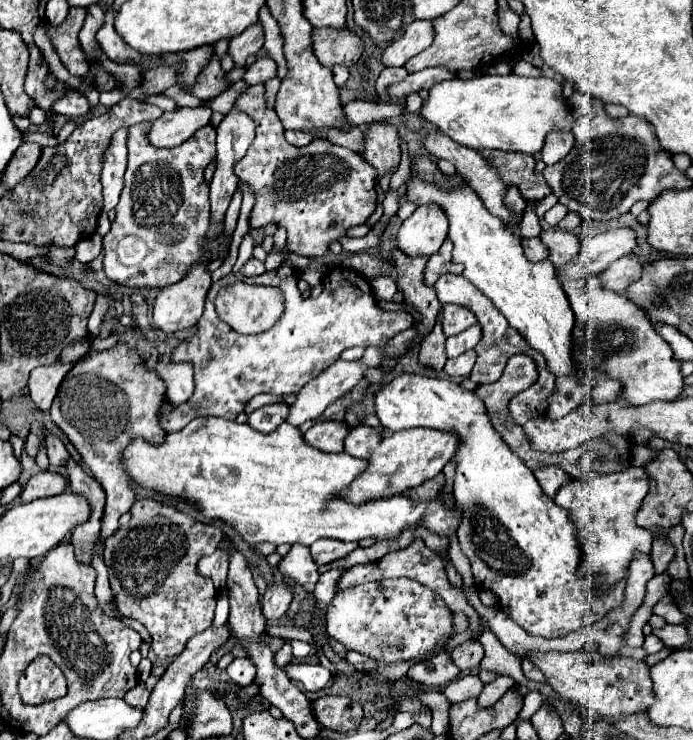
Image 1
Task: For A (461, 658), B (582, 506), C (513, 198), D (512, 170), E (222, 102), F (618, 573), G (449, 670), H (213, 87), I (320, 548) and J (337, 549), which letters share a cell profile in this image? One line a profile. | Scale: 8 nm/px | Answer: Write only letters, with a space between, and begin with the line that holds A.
A
B F
C
D
E
G
H
I J

